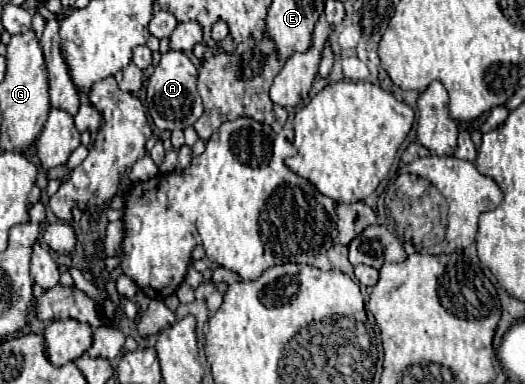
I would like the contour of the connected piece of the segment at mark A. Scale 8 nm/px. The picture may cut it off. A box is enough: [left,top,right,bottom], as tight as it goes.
[146,51,204,131]

